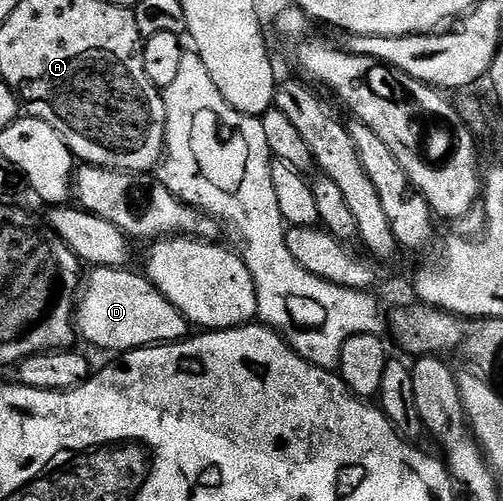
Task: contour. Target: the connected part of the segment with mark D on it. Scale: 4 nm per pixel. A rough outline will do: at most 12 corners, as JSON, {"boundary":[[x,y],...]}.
{"boundary":[[94,267],[77,336],[114,355],[183,340],[186,316],[141,272]]}

